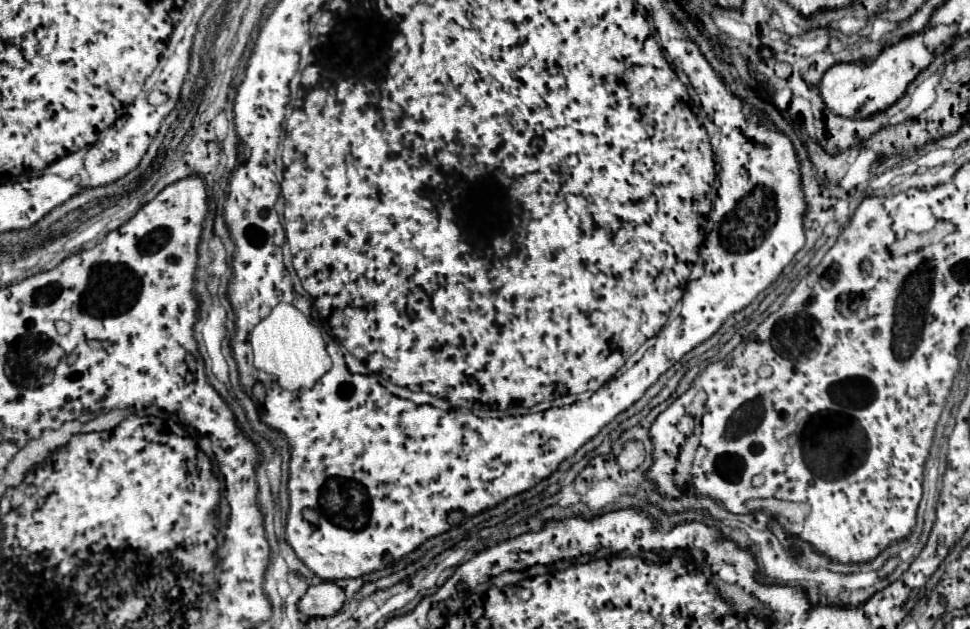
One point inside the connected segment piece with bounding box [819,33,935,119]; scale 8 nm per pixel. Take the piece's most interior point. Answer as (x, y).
(852, 89)

